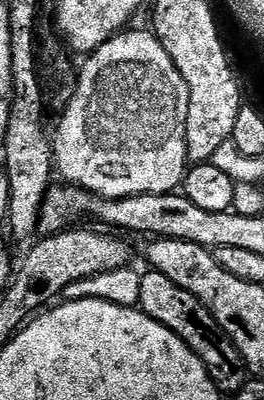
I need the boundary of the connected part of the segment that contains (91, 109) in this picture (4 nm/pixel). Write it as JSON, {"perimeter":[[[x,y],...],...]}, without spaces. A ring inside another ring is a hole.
{"perimeter":[[[126,30],[101,44],[77,73],[71,100],[62,112],[58,133],[53,133],[57,175],[71,185],[85,188],[108,200],[144,194],[170,194],[183,183],[188,171],[185,126],[188,122],[189,90],[184,78],[151,31]]]}

